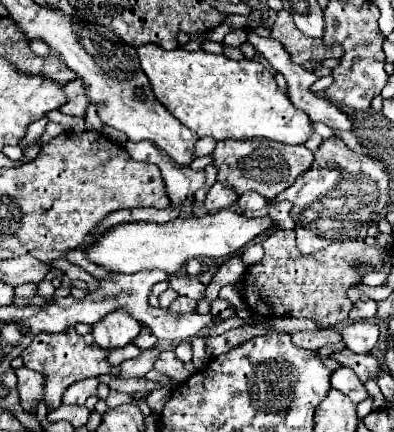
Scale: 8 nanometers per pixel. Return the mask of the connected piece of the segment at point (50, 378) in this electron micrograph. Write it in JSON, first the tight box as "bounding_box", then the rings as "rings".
{"bounding_box":[22,328,110,408],"rings":[[[70,328],[70,332],[56,332],[56,334],[46,334],[40,332],[30,346],[22,352],[24,358],[24,366],[30,370],[38,370],[46,376],[46,386],[44,386],[44,400],[50,408],[58,408],[62,402],[62,394],[64,390],[84,378],[90,376],[102,376],[110,372],[110,364],[108,364],[108,354],[110,350],[98,348],[98,344],[84,344],[84,338]]]}

